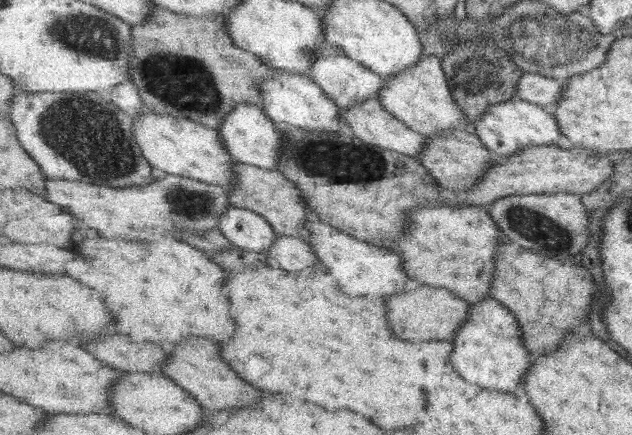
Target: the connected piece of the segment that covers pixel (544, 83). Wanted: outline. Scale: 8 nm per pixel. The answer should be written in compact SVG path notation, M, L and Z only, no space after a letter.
M523 71L516 85L515 97L548 109L558 101L563 91L562 82L538 72Z

